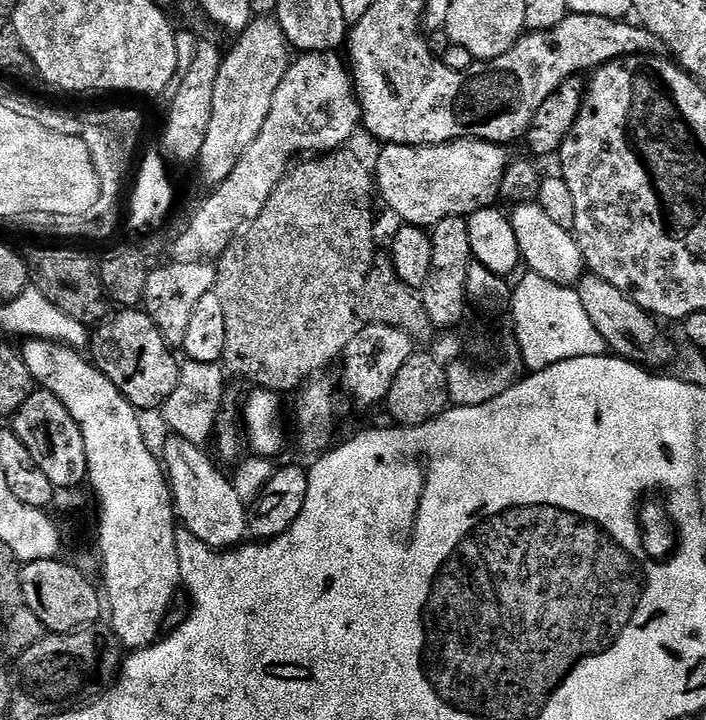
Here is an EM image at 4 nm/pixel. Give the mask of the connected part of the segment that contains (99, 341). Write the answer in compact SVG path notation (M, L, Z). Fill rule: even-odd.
M120 310L109 315L91 333L90 349L91 363L99 368L128 401L137 408L163 409L165 402L174 394L178 386L178 378L182 367L181 361L176 361L177 353L169 348L162 334L158 334L158 326L143 310Z

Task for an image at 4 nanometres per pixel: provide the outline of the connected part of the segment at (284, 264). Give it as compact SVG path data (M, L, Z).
M337 150L321 155L319 158L308 158L305 164L297 163L289 167L288 175L279 186L270 194L266 206L262 206L262 214L253 220L251 225L244 229L232 245L218 258L216 264L216 293L222 298L222 310L226 314L226 350L222 361L223 367L229 373L241 376L244 380L256 384L257 389L266 392L285 394L295 393L304 387L313 378L319 377L323 368L339 361L344 351L361 327L362 321L356 311L360 301L360 291L366 282L366 274L372 269L372 261L378 255L376 249L376 216L372 213L372 196L374 200L374 176L368 168L349 150Z

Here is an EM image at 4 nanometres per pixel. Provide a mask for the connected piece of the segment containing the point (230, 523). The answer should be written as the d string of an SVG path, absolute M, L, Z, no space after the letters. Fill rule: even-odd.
M169 435L164 444L164 456L162 452L162 467L168 478L168 487L172 489L172 506L176 509L177 521L182 525L183 531L194 534L198 542L204 542L206 546L217 550L235 548L245 543L249 535L248 518L249 509L242 502L235 483L228 480L216 469L212 462L213 457L204 453L205 449L199 444L186 442L181 436Z

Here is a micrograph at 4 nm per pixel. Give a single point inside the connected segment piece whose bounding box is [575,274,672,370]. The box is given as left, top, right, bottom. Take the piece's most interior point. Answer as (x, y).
(630, 333)

